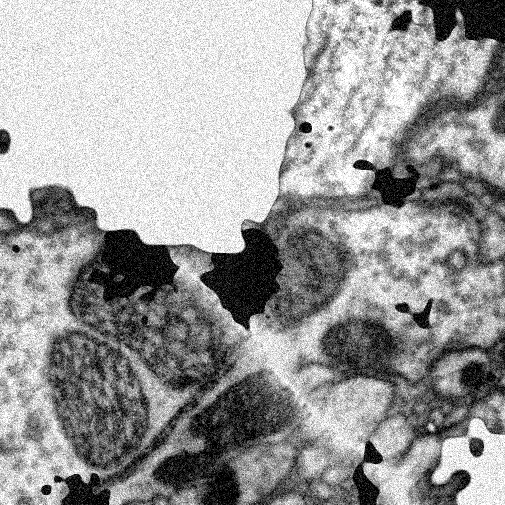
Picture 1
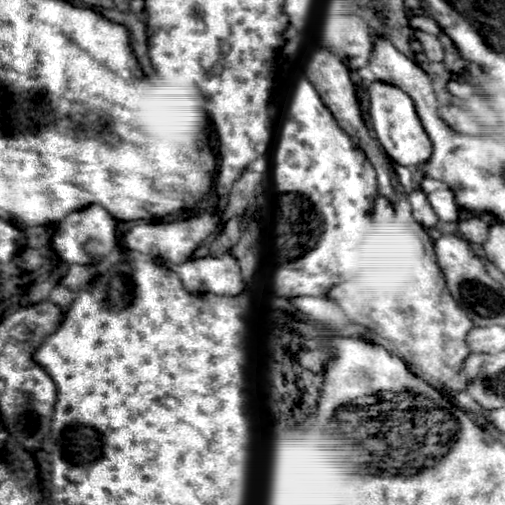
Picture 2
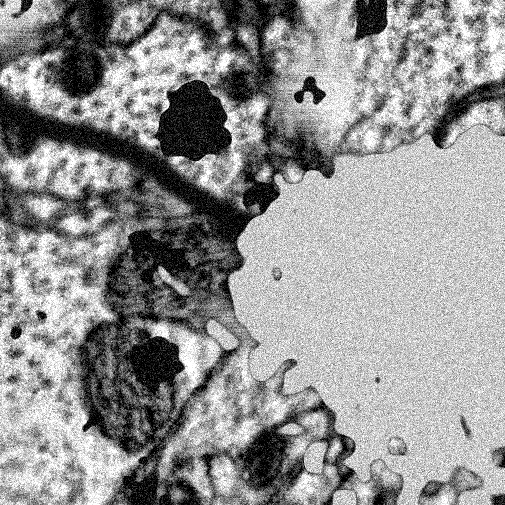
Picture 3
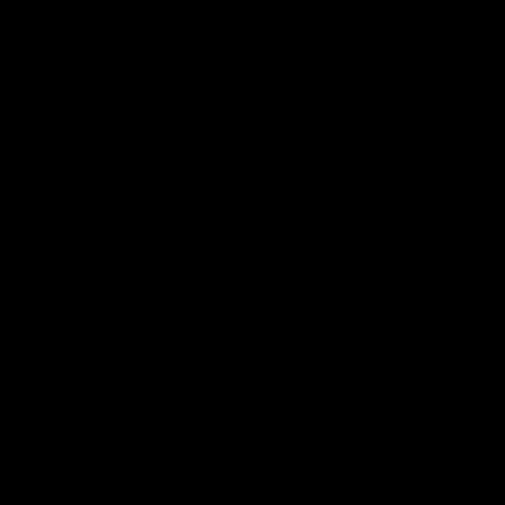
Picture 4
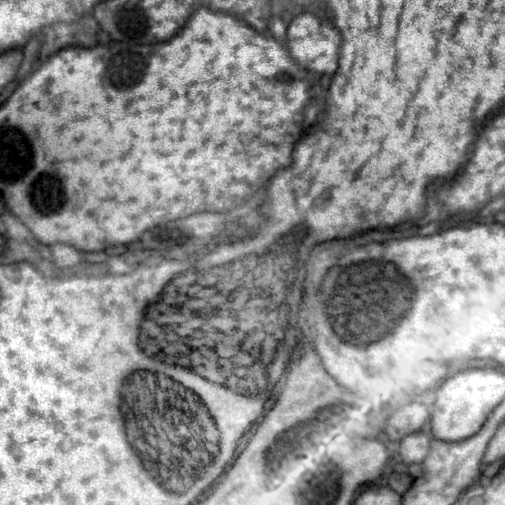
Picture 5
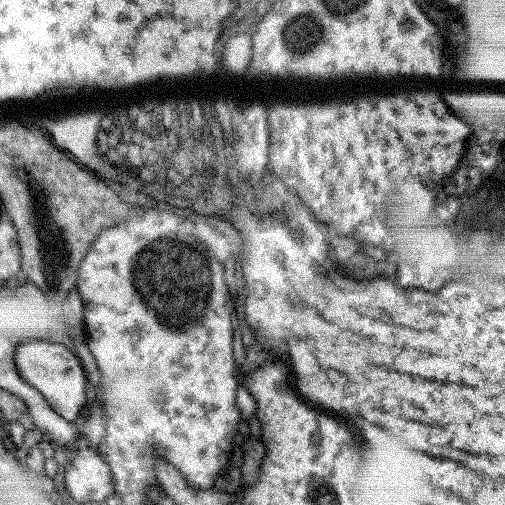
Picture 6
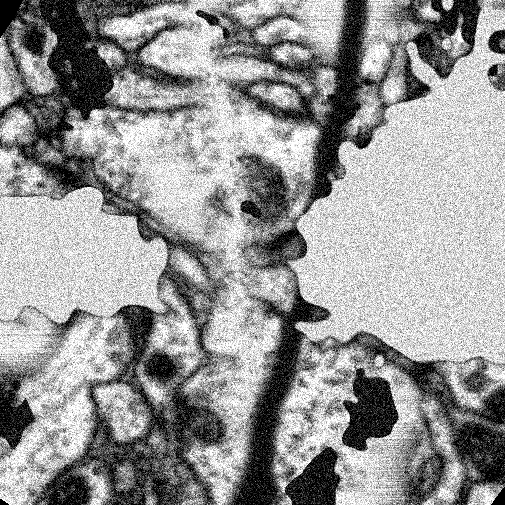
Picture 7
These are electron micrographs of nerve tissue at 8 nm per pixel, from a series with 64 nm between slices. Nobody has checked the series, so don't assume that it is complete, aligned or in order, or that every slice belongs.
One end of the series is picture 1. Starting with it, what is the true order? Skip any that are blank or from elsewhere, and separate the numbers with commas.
1, 5, 6, 3, 2, 7

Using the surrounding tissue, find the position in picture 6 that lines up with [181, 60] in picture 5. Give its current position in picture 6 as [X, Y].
[421, 108]

